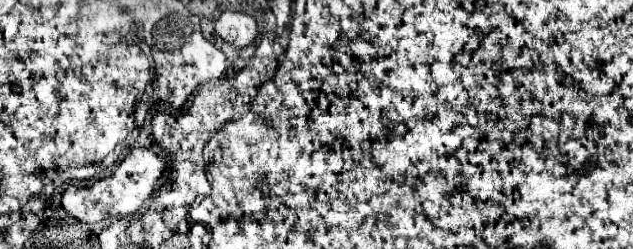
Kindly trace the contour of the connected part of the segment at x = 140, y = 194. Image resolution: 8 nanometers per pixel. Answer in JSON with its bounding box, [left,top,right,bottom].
[62,149,166,223]

